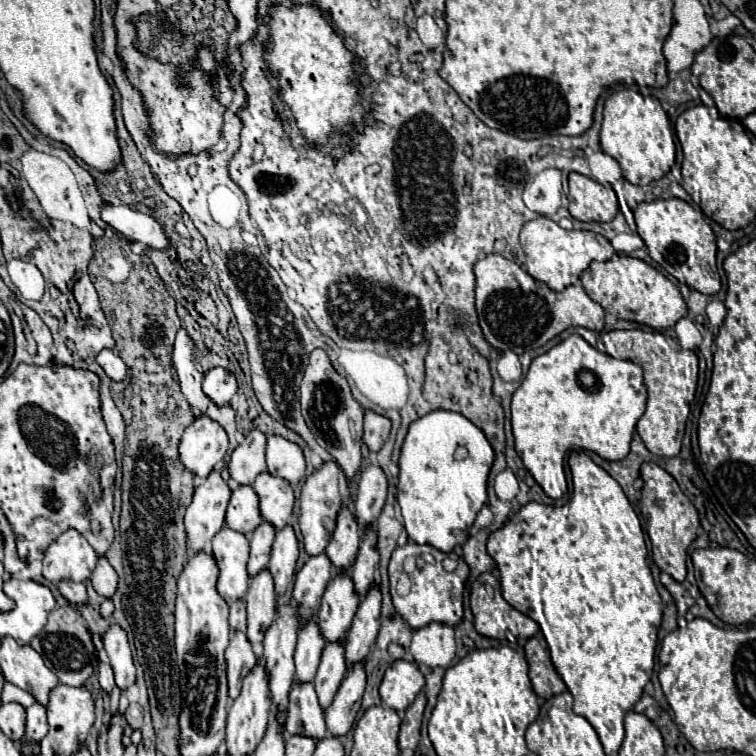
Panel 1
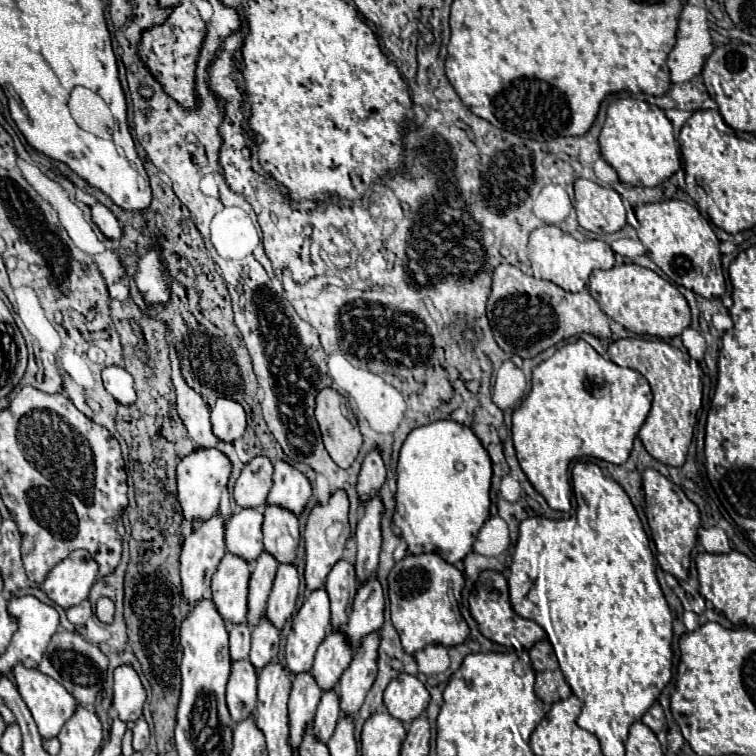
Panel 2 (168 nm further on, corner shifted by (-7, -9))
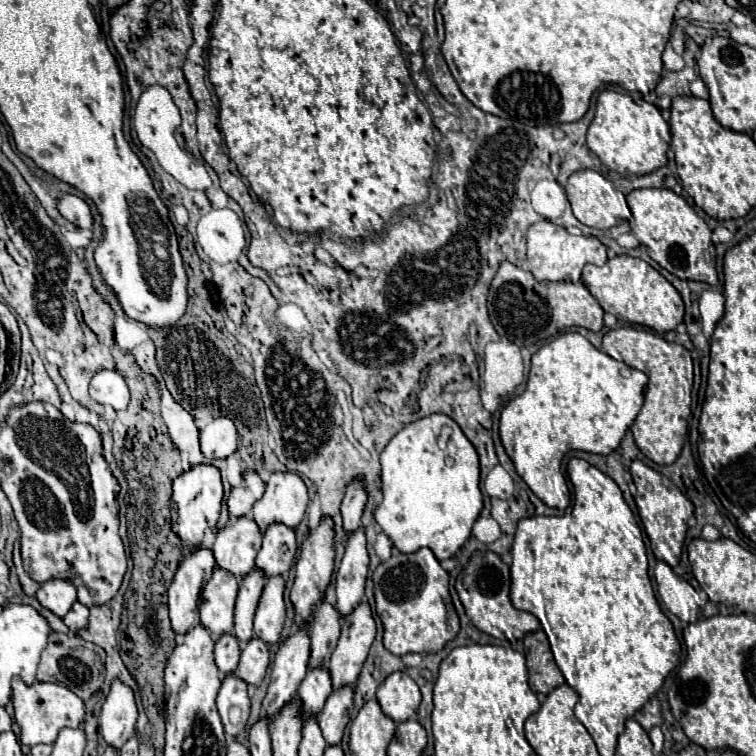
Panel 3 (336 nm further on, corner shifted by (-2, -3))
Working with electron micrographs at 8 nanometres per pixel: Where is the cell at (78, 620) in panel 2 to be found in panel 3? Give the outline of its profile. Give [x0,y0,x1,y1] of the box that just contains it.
[63,602,89,630]

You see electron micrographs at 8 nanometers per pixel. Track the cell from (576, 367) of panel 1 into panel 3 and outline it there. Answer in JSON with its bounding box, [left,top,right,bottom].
[499,332,647,510]

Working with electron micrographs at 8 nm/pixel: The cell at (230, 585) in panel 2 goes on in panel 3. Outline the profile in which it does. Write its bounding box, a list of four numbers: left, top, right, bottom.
[201,566,237,636]

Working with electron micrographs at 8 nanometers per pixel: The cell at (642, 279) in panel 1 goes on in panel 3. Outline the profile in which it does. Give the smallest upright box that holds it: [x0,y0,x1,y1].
[583,256,683,332]

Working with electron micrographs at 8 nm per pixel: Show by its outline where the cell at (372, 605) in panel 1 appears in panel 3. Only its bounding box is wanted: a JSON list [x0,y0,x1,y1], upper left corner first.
[319,686,355,744]

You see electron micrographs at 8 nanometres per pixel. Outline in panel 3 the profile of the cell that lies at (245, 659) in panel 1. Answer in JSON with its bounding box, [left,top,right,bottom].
[217,672,249,736]

